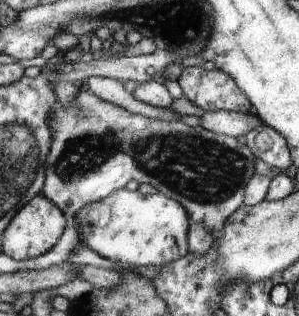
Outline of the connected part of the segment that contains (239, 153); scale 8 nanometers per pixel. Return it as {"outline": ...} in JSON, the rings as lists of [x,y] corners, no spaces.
{"outline":[[[84,88],[69,106],[62,106],[56,101],[49,126],[55,135],[45,163],[46,183],[41,193],[64,211],[69,222],[82,207],[107,198],[134,179],[140,185],[154,186],[163,196],[183,205],[190,221],[202,224],[217,239],[223,234],[227,219],[244,204],[247,183],[255,174],[256,159],[250,146],[241,145],[230,136],[216,134],[202,126],[192,127],[184,122],[165,122],[133,114]]]}

